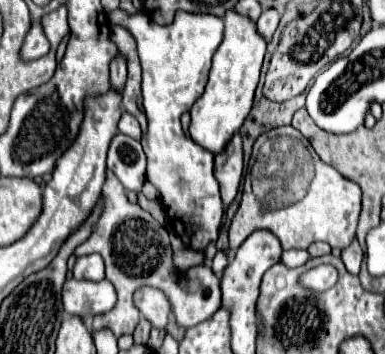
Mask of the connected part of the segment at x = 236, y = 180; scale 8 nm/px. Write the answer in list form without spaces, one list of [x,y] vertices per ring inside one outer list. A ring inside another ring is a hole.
[[[235,133],[231,143],[227,143],[221,155],[215,155],[215,179],[221,187],[223,205],[231,205],[239,193],[243,179],[243,145],[241,135]]]

